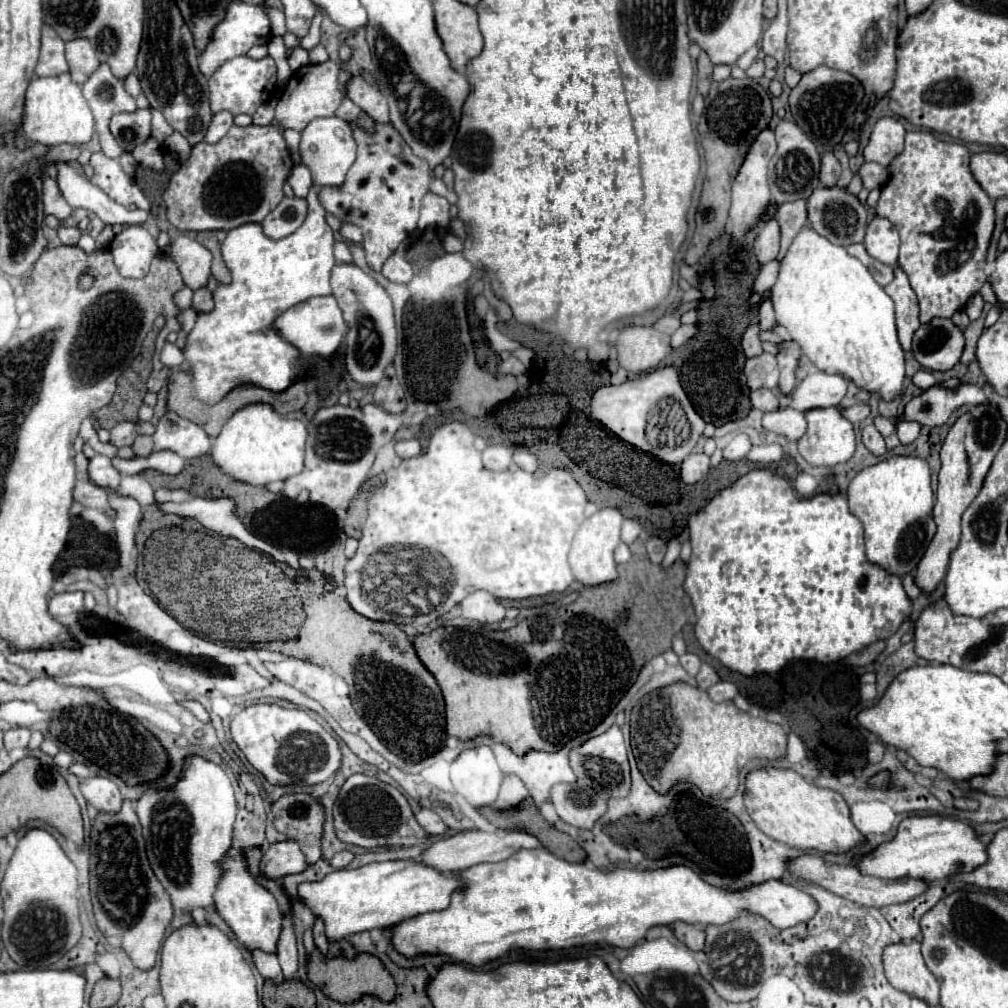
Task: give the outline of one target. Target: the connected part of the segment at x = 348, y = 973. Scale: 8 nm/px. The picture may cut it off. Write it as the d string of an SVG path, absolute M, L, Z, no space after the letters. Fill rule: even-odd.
M315 948L309 962L307 962L307 976L317 988L323 990L325 996L329 996L329 998L333 998L337 1002L355 1002L365 994L371 994L371 996L381 998L383 1002L389 1002L395 996L393 976L385 970L383 962L377 956L365 954L365 952L357 954L353 960L347 960L343 956L323 958L323 954Z

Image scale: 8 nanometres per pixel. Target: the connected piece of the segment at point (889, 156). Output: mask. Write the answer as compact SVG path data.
M895 118L879 120L869 136L869 144L863 150L865 160L889 166L889 162L901 154L903 138L905 138L905 128L901 126L899 120Z

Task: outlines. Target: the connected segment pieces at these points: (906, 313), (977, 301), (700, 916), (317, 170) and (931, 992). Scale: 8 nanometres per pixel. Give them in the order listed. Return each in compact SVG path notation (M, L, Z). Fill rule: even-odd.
M895 268L895 280L885 286L885 292L895 302L895 320L897 320L895 324L897 324L899 344L905 352L911 352L911 340L921 322L919 322L919 306L915 292L909 286L907 274L901 268Z
M973 294L973 298L969 298L969 302L967 302L967 306L965 306L967 316L969 316L971 320L977 320L979 314L981 314L981 310L983 310L983 304L985 304L983 296L981 296L981 294Z
M535 848L535 850L519 850L511 858L497 864L477 864L461 872L467 886L457 890L451 896L449 908L441 912L419 914L417 918L409 918L399 922L393 932L385 932L385 936L393 942L395 950L407 958L417 954L447 954L459 962L481 966L489 960L503 956L509 948L519 946L525 950L561 950L583 944L605 942L619 948L635 946L649 928L659 924L673 924L677 920L689 924L727 924L739 914L751 912L769 920L775 928L791 928L801 922L811 920L819 904L813 896L805 894L801 888L787 884L783 880L765 880L761 884L753 884L747 888L731 890L717 888L707 884L695 870L681 864L671 864L657 870L637 870L637 868L587 868L585 864L567 862L557 858L555 854Z
M337 116L315 118L301 132L301 144L299 144L301 164L305 164L311 170L315 186L341 186L347 170L355 162L355 148L357 146L351 136L349 124Z
M903 940L889 944L883 952L885 976L891 986L917 996L927 1004L939 1002L937 980L931 970L925 966L921 956L921 944L917 940Z

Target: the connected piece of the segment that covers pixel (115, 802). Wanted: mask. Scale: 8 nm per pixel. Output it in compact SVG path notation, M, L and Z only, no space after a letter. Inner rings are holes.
M111 774L96 775L79 784L83 796L87 802L91 802L97 810L105 812L117 812L121 808L121 792L117 788L117 782L111 778Z

